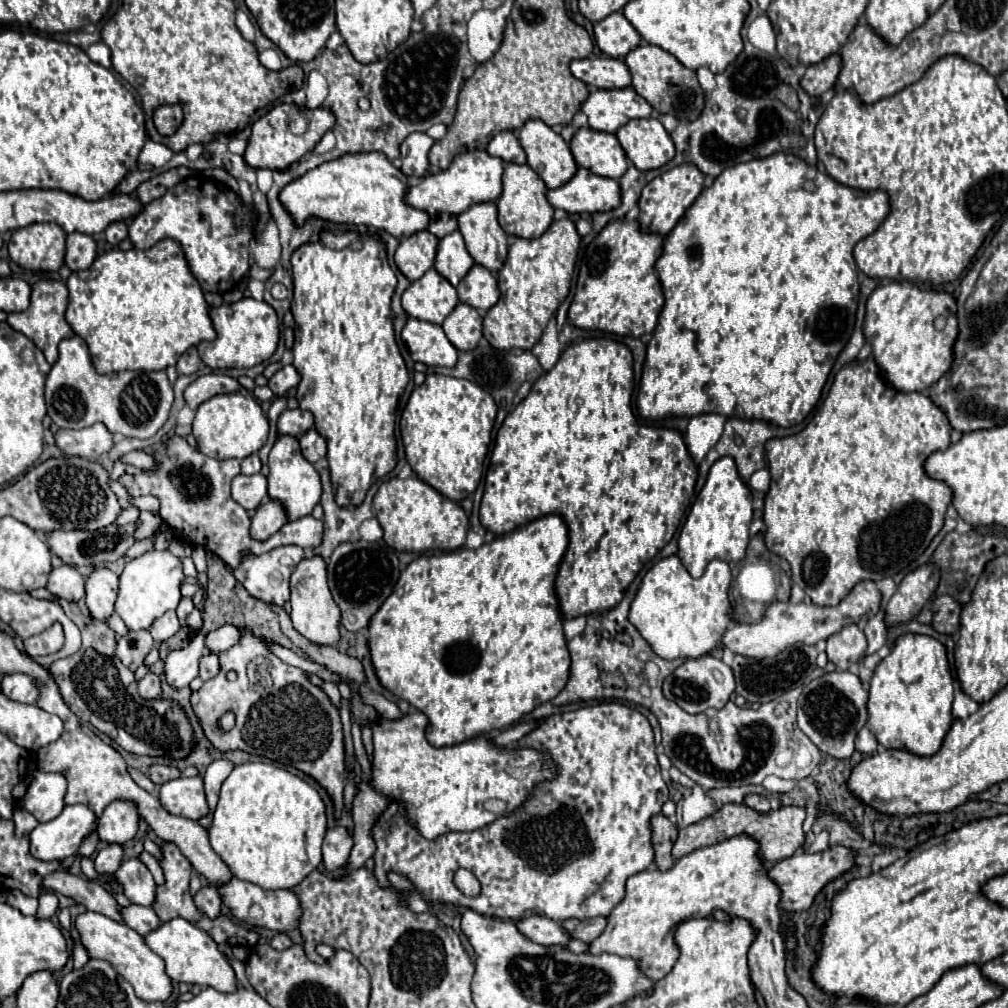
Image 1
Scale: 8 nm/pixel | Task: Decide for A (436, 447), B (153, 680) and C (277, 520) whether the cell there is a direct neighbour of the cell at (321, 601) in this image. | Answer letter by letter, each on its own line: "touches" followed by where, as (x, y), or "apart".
A: apart
B: apart
C: apart

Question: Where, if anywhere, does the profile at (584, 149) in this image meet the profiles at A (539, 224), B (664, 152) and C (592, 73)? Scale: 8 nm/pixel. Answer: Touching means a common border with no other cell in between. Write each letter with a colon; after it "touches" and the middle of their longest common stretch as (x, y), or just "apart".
A: apart
B: touches (622, 148)
C: apart

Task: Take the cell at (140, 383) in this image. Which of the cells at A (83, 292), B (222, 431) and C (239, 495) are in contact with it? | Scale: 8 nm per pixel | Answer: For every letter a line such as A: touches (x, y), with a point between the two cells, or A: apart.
A: touches (111, 372)
B: apart
C: apart

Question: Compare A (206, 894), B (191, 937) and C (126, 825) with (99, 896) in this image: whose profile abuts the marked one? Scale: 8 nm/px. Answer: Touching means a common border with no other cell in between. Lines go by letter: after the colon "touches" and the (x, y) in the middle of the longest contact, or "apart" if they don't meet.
A: apart
B: apart
C: apart

